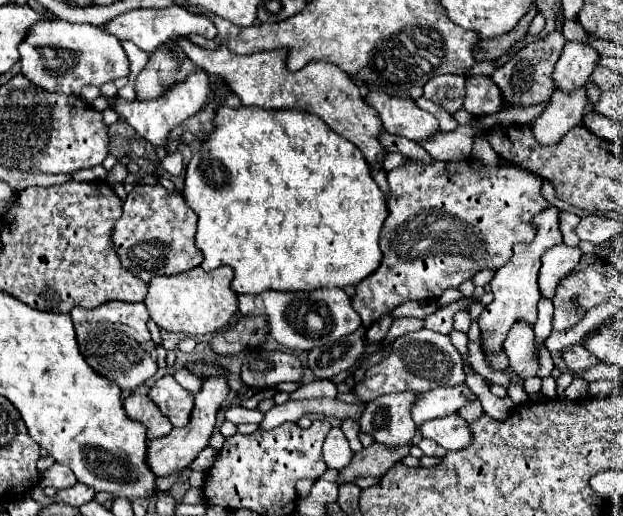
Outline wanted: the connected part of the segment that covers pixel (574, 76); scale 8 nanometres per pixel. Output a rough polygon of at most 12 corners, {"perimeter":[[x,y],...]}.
{"perimeter":[[568,41],[552,73],[556,89],[584,87],[594,47]]}

